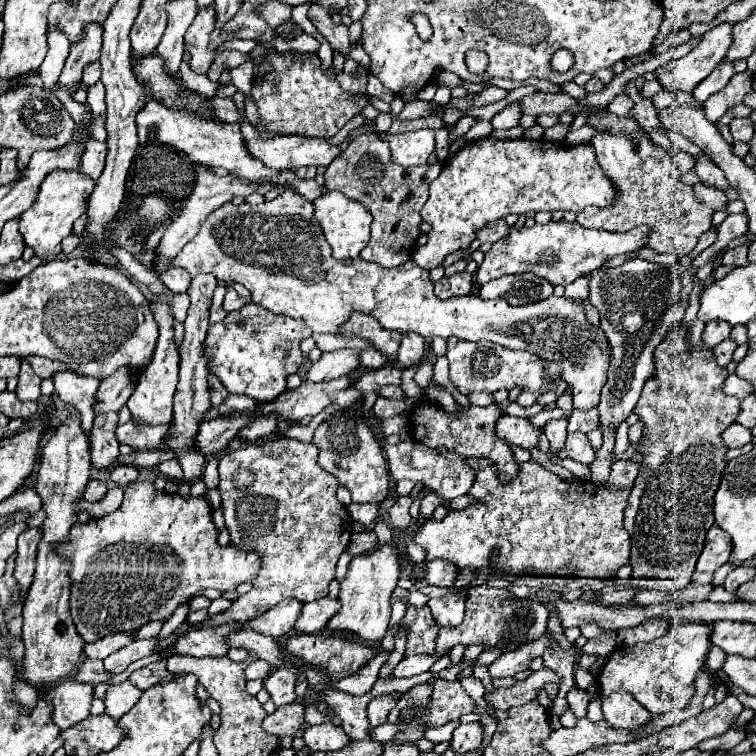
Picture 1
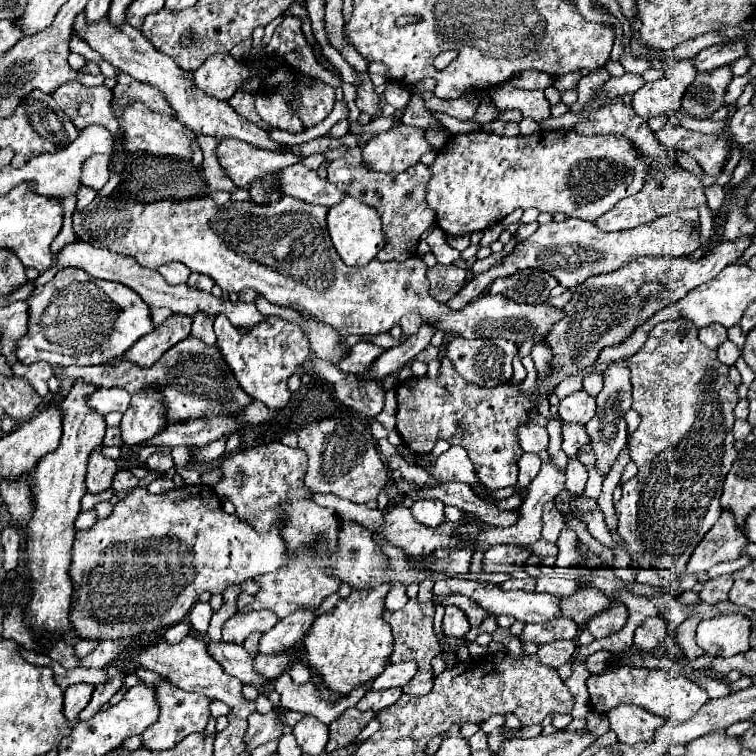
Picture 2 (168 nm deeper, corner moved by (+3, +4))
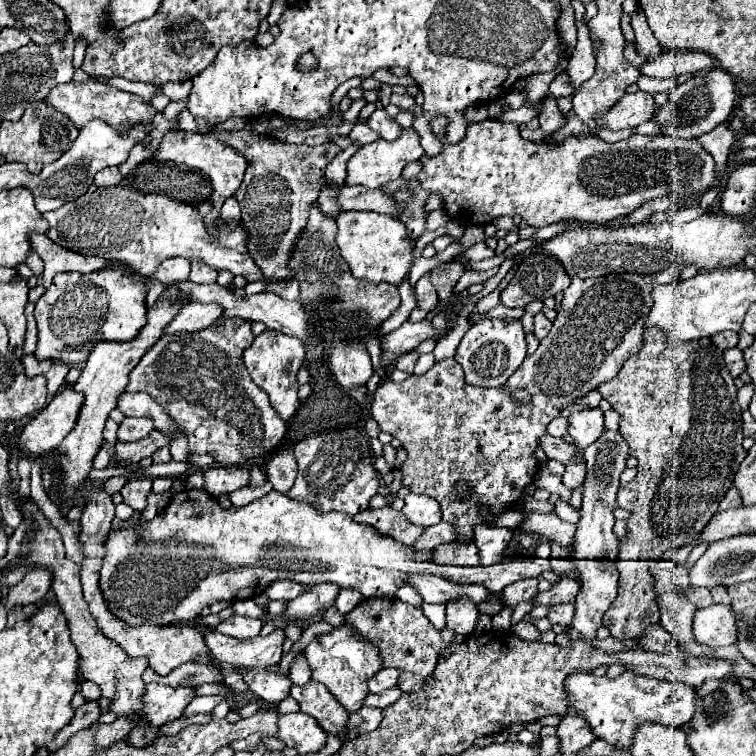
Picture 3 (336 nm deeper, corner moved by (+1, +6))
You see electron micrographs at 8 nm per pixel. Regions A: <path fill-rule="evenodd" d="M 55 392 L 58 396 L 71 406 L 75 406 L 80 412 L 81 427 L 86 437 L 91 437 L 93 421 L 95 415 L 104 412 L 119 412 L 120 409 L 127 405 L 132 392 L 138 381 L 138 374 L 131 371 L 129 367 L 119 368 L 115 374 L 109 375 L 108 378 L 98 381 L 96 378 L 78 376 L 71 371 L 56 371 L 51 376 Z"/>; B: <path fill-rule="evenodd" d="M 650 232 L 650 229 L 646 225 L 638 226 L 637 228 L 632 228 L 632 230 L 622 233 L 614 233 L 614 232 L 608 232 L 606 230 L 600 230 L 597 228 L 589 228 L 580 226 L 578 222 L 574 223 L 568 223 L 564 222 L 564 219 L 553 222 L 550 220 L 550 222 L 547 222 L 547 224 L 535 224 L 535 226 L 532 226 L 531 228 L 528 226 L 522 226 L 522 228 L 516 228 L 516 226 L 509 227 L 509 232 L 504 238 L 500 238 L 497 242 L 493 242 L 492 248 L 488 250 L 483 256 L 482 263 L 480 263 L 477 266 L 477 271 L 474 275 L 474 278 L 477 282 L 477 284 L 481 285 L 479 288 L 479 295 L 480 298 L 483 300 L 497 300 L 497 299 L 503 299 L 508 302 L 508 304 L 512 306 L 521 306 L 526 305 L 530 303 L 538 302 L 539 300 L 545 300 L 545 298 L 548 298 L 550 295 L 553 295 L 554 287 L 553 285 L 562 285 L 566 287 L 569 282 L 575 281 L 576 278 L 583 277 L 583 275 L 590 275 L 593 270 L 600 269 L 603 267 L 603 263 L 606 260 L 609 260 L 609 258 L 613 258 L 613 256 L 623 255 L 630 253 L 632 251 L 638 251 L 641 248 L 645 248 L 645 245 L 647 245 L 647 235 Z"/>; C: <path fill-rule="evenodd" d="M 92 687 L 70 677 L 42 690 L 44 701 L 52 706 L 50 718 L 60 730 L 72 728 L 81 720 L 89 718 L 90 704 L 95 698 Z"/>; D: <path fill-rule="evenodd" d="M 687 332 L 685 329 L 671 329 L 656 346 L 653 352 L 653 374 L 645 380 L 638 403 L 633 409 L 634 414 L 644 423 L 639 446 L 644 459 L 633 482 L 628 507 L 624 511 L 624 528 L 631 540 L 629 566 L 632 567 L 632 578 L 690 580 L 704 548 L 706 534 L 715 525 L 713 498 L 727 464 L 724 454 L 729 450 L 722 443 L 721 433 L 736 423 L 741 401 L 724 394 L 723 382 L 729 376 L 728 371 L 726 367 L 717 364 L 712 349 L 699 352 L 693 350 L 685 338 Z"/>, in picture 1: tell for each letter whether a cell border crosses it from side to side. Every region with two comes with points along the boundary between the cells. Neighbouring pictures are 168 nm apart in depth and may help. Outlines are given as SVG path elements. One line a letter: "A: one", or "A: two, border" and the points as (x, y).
A: two, border (100, 381), (92, 405), (92, 413), (94, 415)
B: two, border (553, 284), (540, 275), (524, 272), (521, 274), (509, 273), (486, 281), (481, 285)
C: one
D: one

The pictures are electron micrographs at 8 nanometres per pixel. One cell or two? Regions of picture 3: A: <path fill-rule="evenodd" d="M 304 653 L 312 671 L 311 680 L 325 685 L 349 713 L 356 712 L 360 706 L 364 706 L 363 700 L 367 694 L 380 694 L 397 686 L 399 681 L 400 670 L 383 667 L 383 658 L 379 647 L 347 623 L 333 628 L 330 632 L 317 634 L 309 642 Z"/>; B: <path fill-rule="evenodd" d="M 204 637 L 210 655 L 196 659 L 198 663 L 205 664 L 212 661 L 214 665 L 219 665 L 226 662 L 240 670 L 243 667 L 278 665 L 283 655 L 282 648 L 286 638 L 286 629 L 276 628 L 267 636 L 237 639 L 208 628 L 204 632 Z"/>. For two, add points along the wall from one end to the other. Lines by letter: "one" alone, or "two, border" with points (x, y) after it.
A: two, border (383, 667), (367, 682), (370, 692)
B: one

